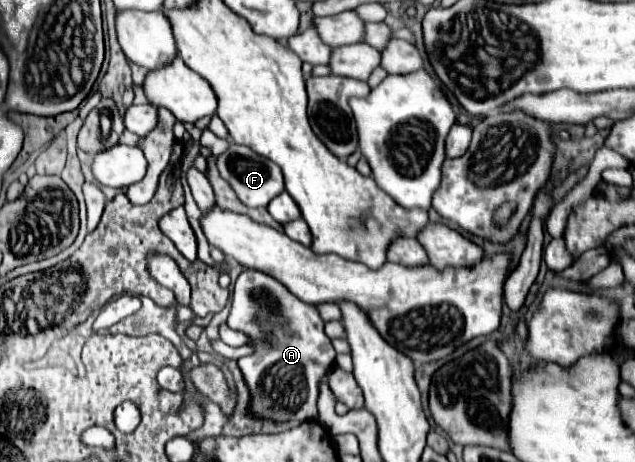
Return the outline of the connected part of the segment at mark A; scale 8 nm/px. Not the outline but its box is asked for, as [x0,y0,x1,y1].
[228,268,336,422]

